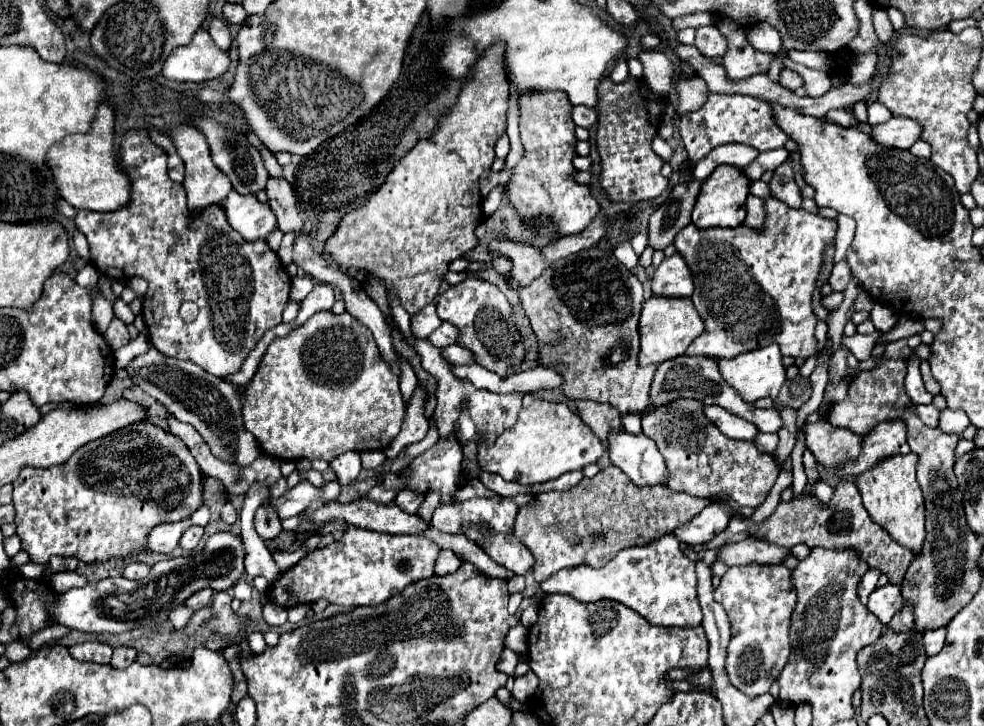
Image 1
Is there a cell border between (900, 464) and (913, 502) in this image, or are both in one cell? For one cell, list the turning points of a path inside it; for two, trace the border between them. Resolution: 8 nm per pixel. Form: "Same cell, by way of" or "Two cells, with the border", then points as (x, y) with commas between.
Same cell, by way of (903, 484)

